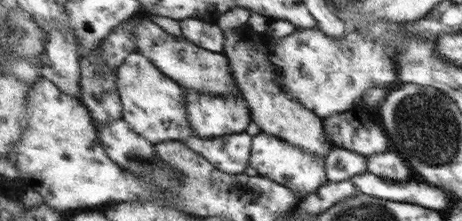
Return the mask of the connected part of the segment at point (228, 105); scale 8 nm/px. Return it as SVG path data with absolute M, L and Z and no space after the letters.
M190 90L188 120L196 136L214 138L246 132L253 117L244 97L212 97Z

